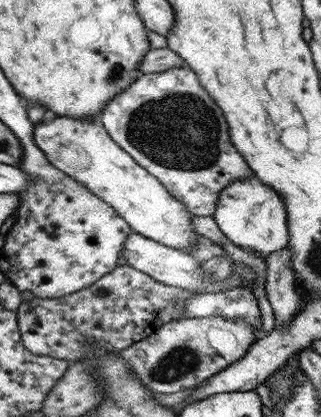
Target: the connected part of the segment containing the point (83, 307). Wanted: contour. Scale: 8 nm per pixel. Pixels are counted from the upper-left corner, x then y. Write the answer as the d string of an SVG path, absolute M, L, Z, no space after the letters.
M119 264L95 283L60 298L20 301L16 310L21 343L33 354L70 360L74 363L89 353L85 342L99 349L119 351L171 320L180 319L182 301L195 291L163 285L129 265Z

